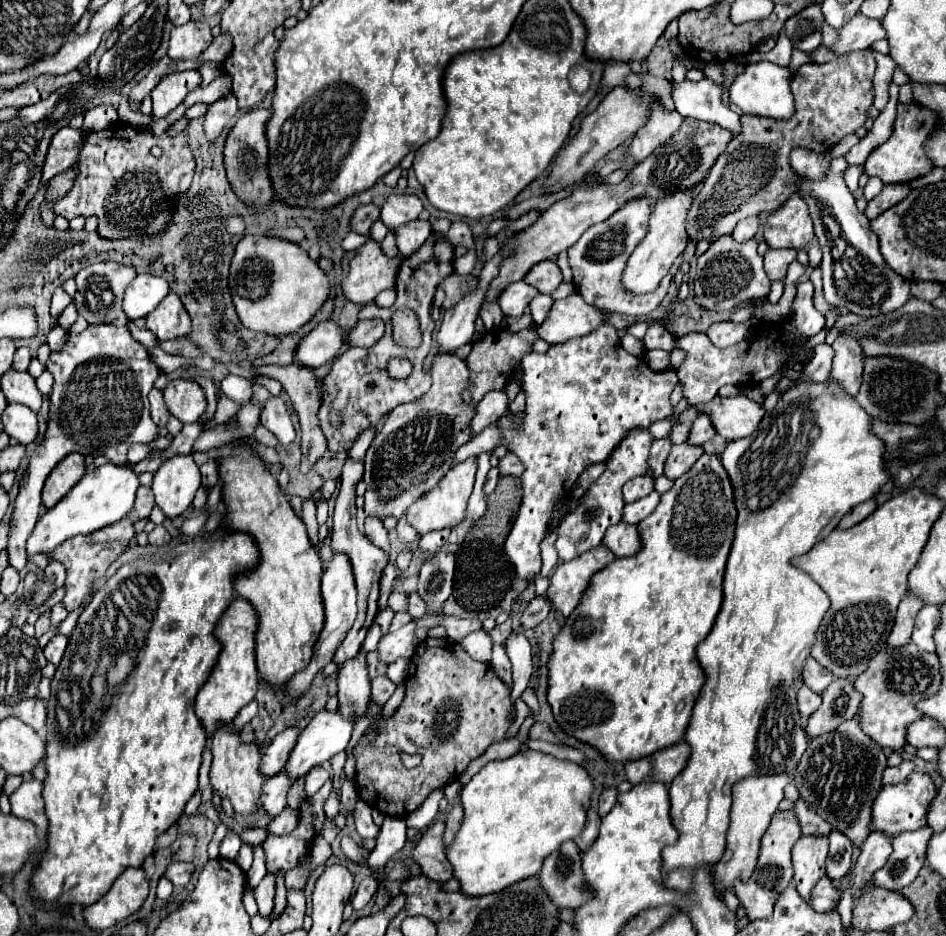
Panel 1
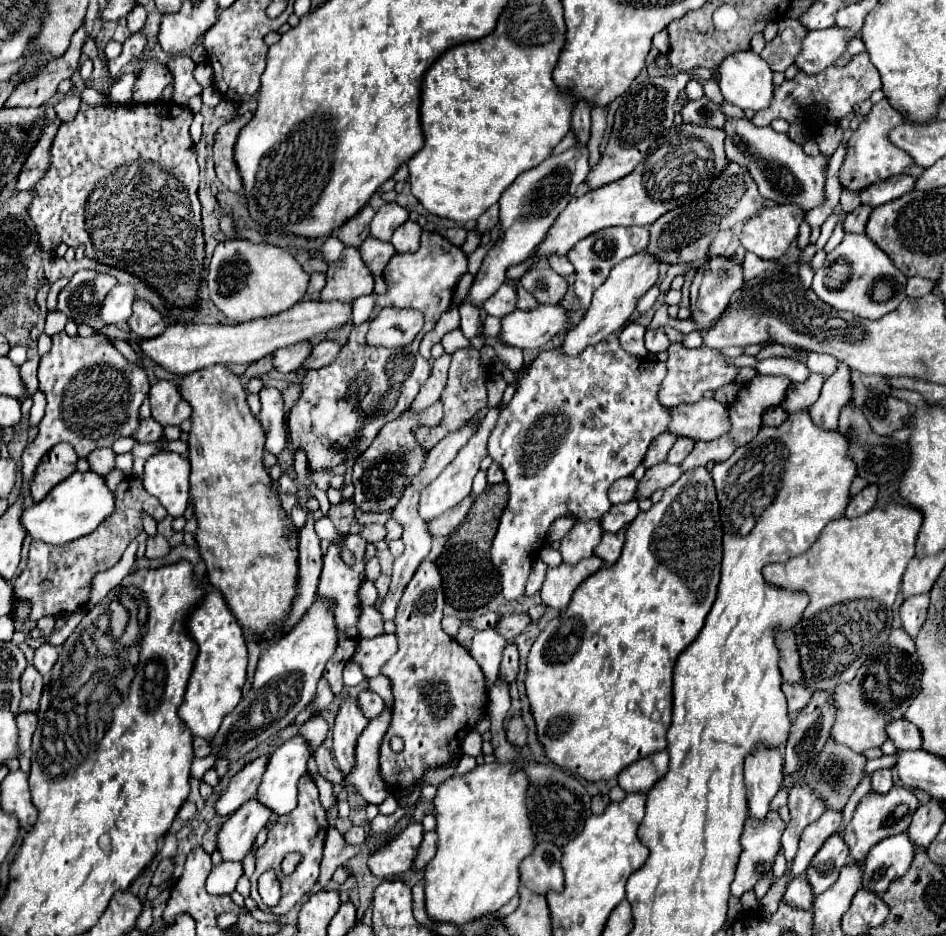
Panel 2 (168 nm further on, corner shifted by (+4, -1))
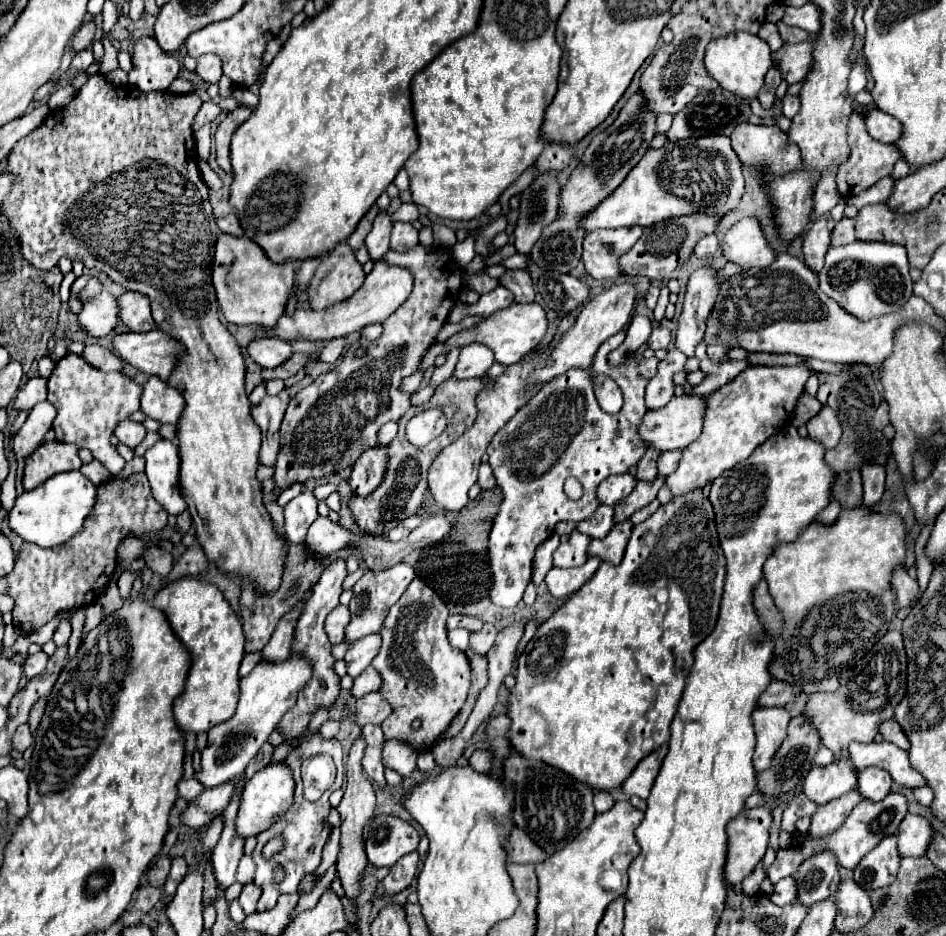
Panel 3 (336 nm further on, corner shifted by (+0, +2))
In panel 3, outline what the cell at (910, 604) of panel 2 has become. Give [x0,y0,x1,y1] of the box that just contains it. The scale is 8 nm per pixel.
[892,566,920,608]

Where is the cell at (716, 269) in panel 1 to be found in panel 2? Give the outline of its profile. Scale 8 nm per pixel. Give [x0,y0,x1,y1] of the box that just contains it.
[690,257,742,331]

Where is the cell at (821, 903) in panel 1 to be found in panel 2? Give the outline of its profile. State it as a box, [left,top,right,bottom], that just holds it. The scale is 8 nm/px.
[784,875,812,909]

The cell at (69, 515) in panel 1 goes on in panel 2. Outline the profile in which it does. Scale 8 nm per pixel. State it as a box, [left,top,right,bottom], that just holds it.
[20,471,114,545]

